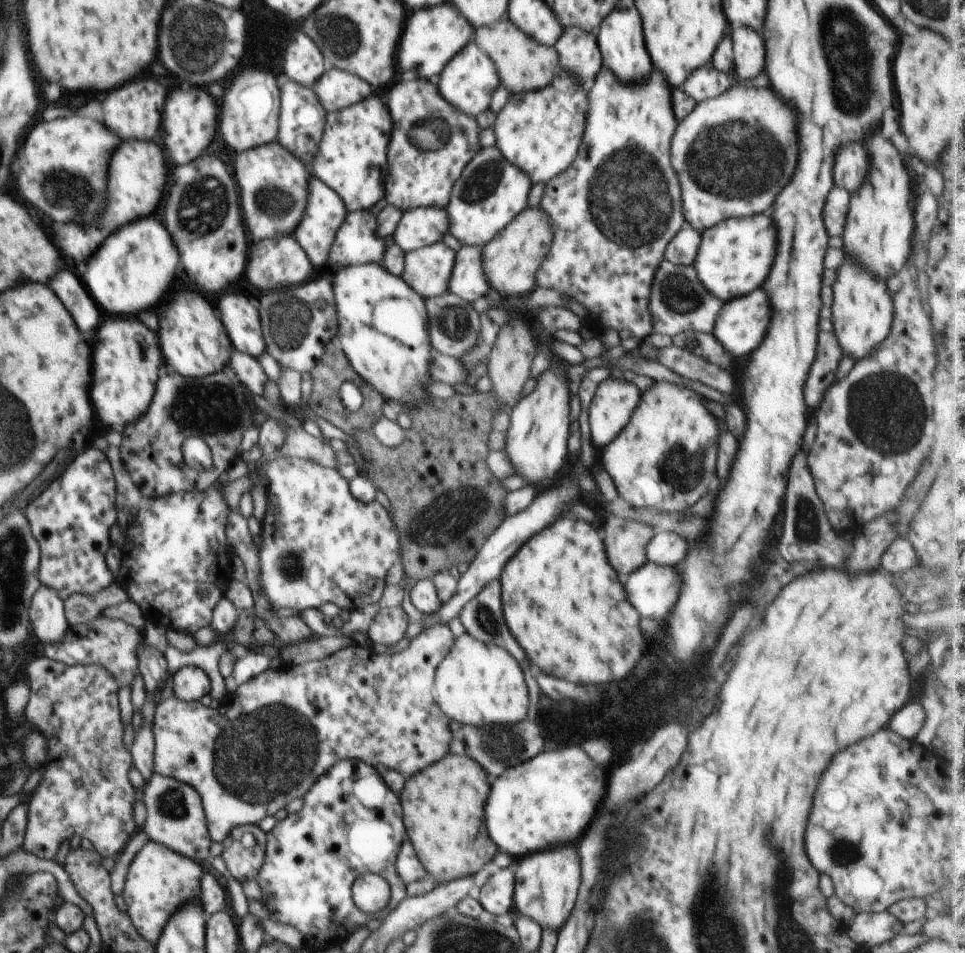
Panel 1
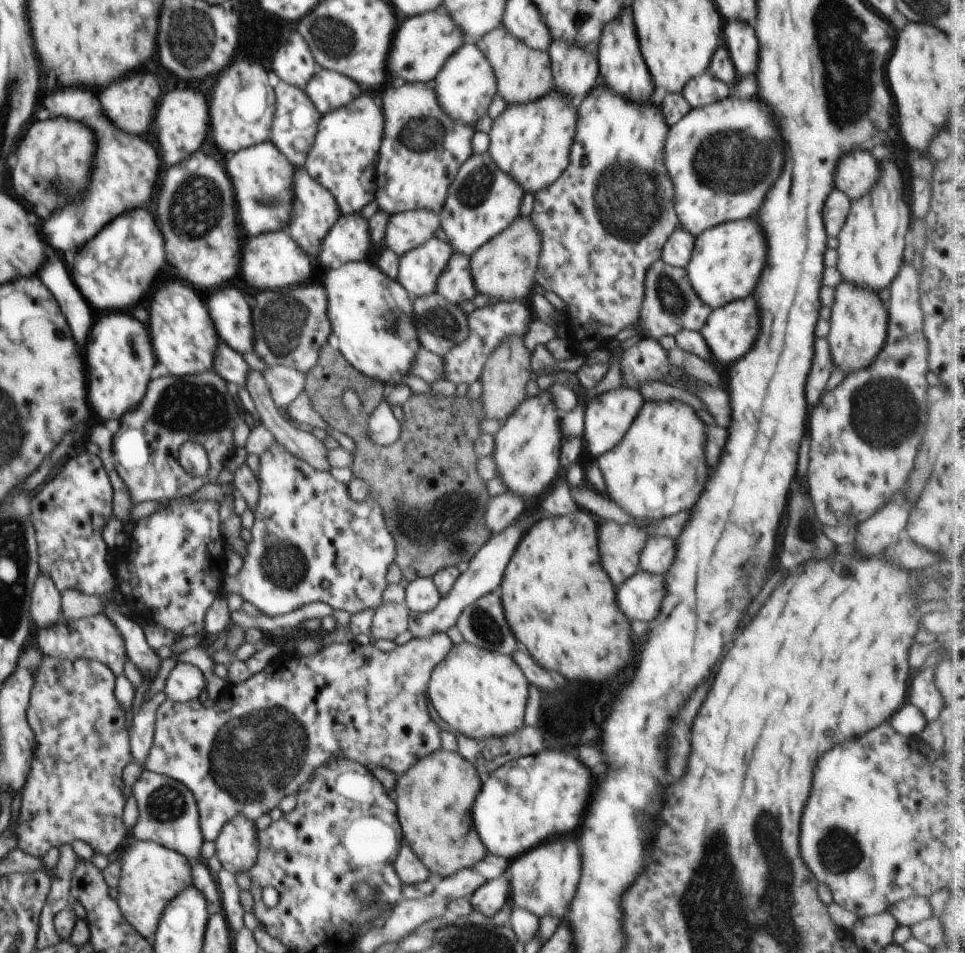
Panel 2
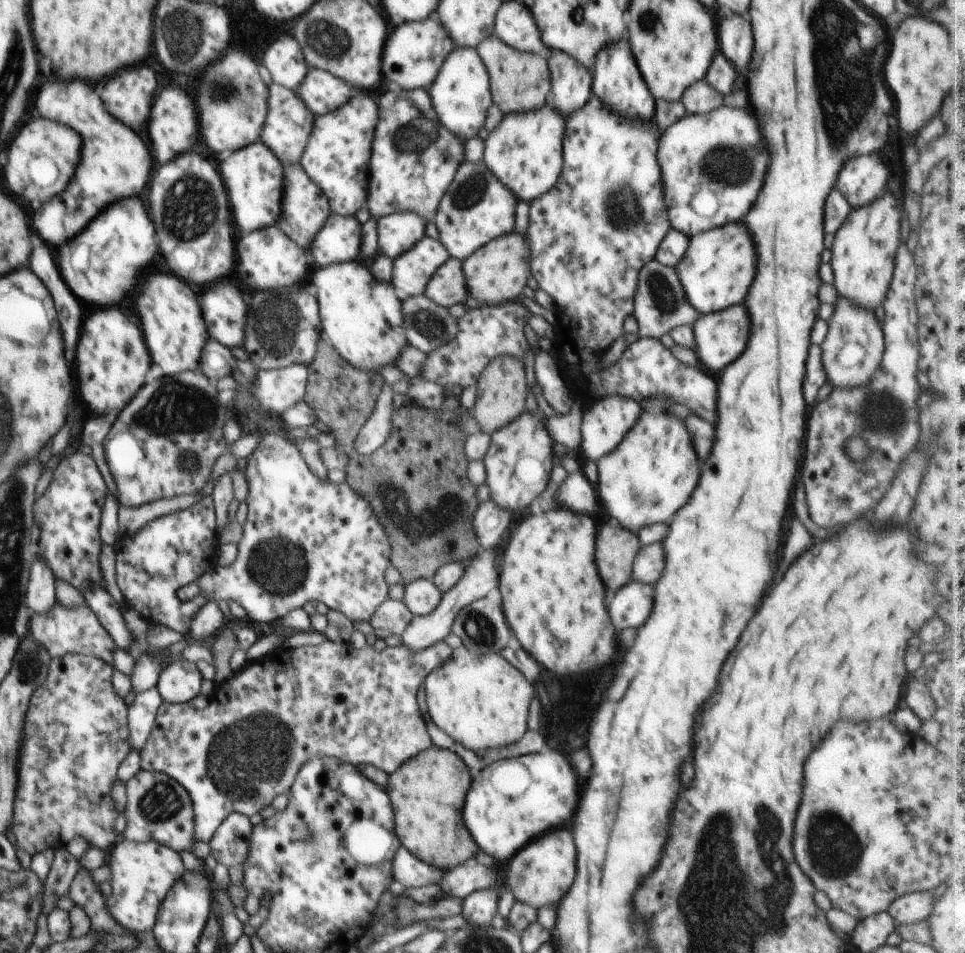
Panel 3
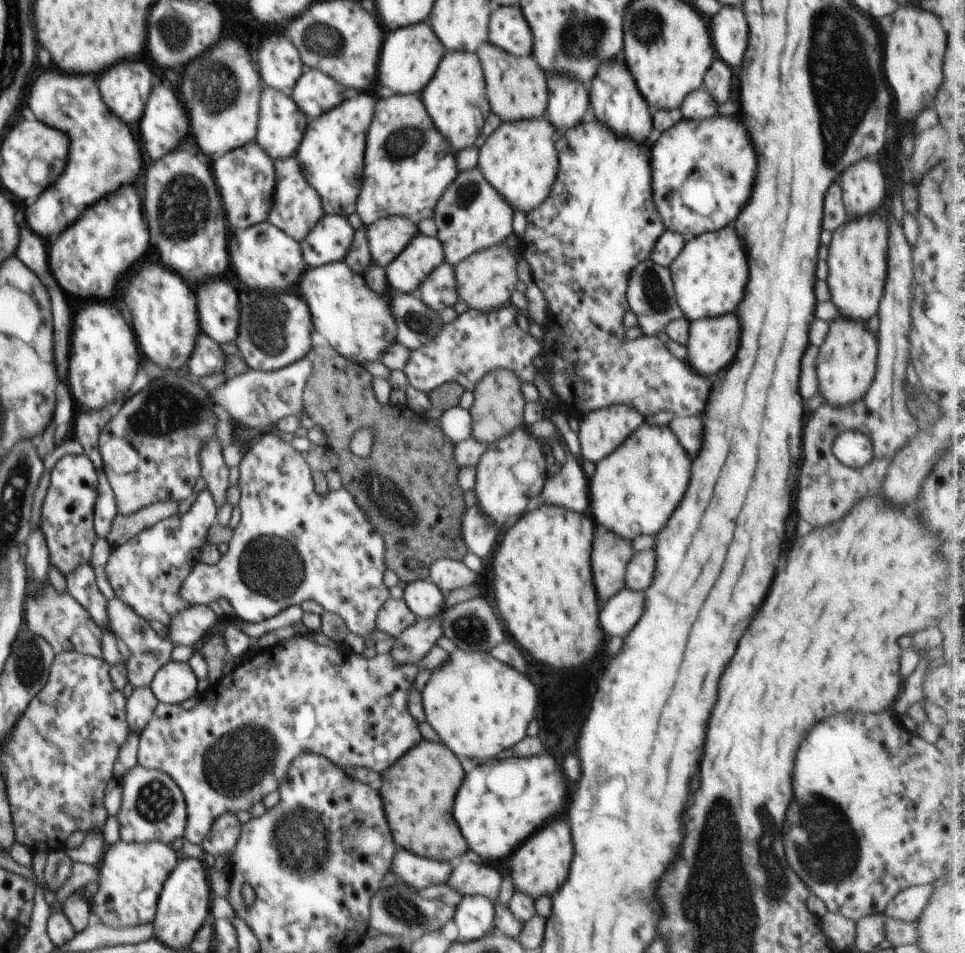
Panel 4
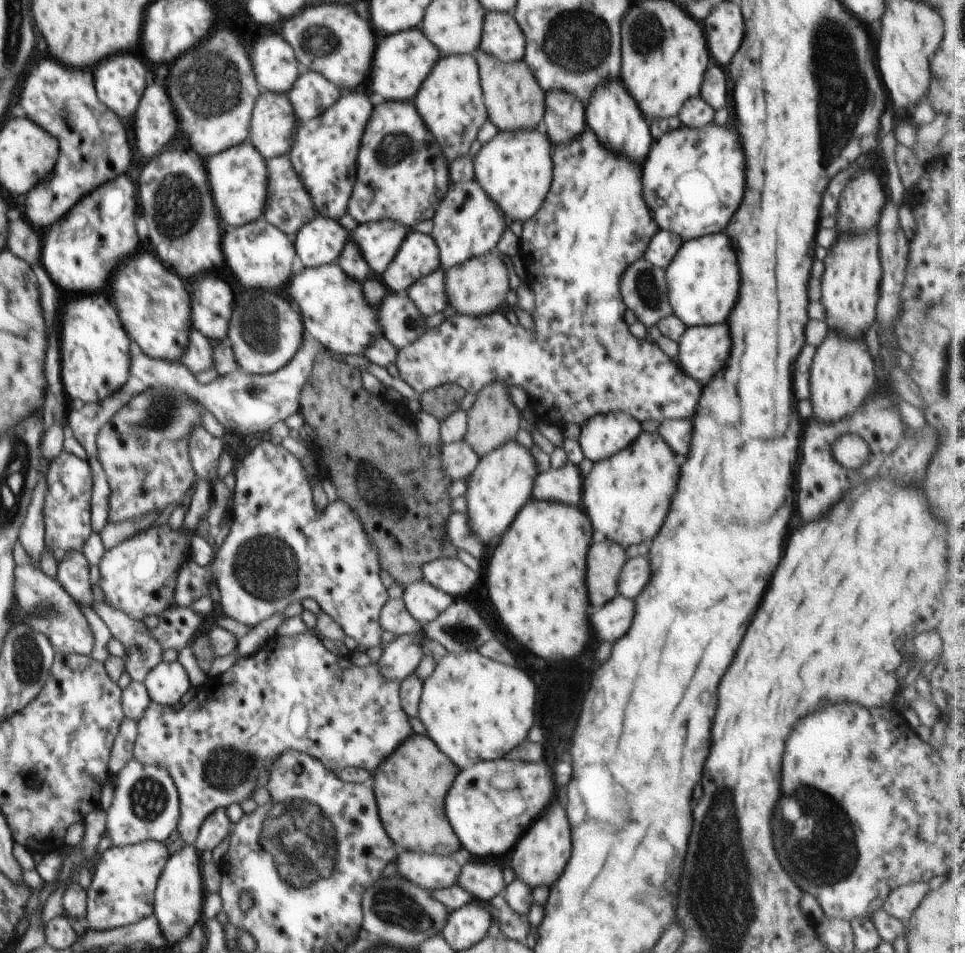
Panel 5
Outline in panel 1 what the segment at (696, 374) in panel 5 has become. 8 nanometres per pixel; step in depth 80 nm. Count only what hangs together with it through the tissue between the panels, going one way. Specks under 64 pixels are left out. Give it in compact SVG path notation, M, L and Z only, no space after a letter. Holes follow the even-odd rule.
M758 288L746 296L739 296L726 301L721 314L716 319L712 334L728 352L742 358L742 356L754 352L754 348L758 348L758 344L764 340L764 334L766 334L768 324L770 324L770 314L772 312L770 312L768 296L766 296L766 292L762 292L762 288Z

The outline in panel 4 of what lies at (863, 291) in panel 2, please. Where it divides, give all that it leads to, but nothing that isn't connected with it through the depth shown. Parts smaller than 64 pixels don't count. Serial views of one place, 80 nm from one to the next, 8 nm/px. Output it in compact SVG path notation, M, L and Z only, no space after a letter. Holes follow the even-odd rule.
M838 315L834 322L830 322L830 332L820 346L818 354L818 384L824 398L834 406L850 404L862 398L870 388L877 371L877 354L879 344L877 336L867 327L868 322L844 318Z

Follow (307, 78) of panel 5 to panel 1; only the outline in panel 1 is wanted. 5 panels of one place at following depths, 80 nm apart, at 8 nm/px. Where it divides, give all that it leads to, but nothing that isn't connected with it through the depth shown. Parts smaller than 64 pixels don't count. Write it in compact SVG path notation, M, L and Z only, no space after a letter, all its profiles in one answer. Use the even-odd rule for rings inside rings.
M329 68L312 87L327 112L348 108L372 95L372 86L351 72Z

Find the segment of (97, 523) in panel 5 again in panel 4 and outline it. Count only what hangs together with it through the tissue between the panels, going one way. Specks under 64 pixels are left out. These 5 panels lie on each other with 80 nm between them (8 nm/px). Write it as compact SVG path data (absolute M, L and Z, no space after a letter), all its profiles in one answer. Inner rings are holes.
M97 471L99 485L98 498L94 504L94 532L98 538L106 539L112 529L114 517L117 512L117 502L112 486L102 471Z

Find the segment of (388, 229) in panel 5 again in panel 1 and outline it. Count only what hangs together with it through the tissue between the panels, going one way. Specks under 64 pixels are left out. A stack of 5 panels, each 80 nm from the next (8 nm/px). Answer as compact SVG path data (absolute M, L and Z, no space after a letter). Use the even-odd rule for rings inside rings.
M418 207L404 212L389 241L407 253L442 241L448 232L449 216L445 208Z

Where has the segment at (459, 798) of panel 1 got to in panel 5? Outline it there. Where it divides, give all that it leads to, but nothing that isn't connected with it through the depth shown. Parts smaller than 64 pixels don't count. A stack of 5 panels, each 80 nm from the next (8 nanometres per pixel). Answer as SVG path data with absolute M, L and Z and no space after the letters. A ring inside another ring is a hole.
M428 735L406 739L374 772L373 793L387 835L399 849L452 856L462 848L445 811L445 798L459 768Z

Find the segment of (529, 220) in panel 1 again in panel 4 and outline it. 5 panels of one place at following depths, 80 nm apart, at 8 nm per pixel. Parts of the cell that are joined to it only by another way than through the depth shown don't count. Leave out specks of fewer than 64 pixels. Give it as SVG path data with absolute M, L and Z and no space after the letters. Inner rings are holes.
M498 243L490 248L478 251L471 254L468 258L461 260L458 264L454 265L455 279L457 280L457 293L459 298L468 302L470 309L476 309L477 311L488 312L510 303L510 296L512 292L516 290L516 284L518 284L518 255L519 250L514 250L512 247L505 245L504 243Z

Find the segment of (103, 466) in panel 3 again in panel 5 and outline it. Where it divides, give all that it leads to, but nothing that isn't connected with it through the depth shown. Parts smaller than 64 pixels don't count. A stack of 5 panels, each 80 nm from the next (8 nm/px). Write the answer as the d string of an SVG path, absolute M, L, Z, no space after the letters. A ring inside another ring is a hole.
M122 390L104 400L76 404L66 416L66 430L85 448L89 459L98 460L97 434L99 430L120 410L132 397Z

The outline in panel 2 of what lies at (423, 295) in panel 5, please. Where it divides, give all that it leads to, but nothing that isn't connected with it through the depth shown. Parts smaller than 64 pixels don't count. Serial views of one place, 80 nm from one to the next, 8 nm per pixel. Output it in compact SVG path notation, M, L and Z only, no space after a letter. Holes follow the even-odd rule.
M454 252L438 279L436 293L454 304L472 301L479 290L471 273L470 261L471 258L467 254Z

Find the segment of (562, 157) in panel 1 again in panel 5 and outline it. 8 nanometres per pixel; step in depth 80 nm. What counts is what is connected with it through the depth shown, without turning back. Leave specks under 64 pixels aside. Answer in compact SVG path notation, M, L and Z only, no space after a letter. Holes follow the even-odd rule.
M542 128L528 129L525 131L498 131L488 142L482 144L481 149L473 158L475 179L487 195L496 204L499 204L507 223L519 220L522 223L538 212L542 206L553 179L553 144Z

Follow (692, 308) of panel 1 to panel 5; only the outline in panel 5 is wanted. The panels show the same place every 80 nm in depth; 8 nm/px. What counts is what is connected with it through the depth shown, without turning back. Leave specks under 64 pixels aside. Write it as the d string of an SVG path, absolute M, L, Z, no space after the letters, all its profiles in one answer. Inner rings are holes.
M645 258L634 261L623 272L620 290L624 304L646 328L674 314L665 269L654 266Z

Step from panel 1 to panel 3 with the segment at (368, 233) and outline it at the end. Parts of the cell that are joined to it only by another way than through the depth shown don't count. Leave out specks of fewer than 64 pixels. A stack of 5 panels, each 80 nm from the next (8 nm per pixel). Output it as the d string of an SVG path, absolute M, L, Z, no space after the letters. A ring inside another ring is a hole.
M332 213L307 250L312 268L359 260L361 232L362 224L355 216Z

